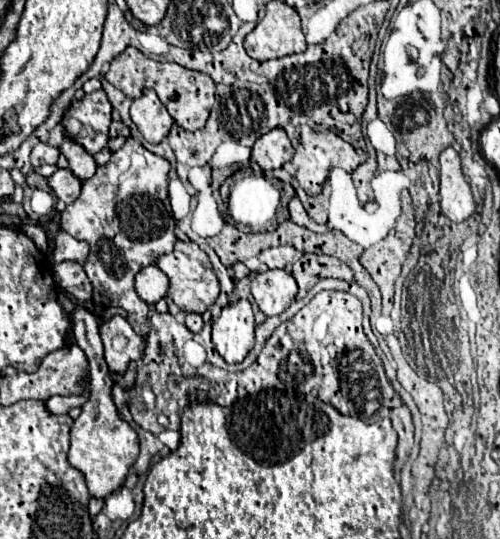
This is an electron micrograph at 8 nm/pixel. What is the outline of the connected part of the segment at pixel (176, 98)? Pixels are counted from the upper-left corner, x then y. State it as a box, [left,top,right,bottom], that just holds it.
[105,46,215,132]

